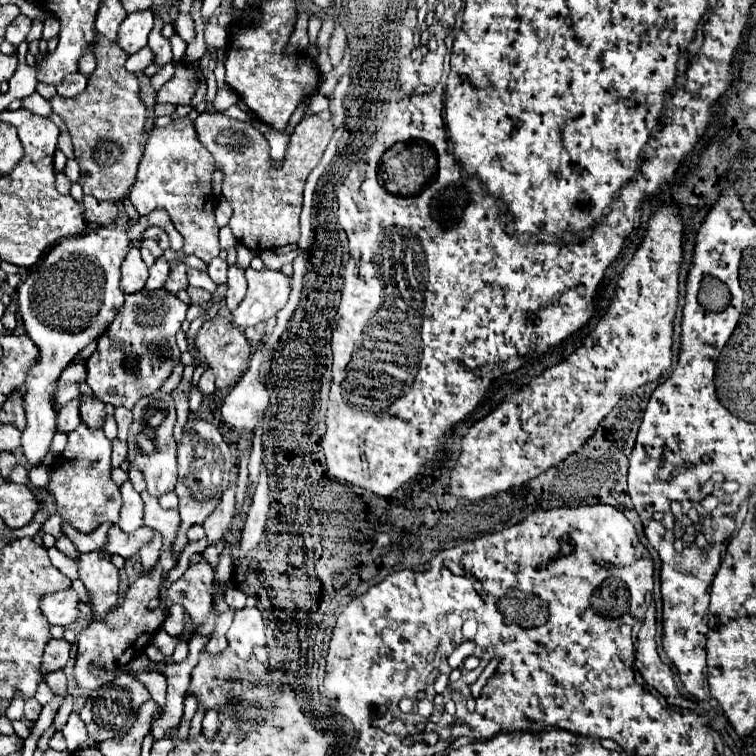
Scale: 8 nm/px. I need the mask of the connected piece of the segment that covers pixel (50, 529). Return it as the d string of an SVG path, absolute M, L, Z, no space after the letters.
M56 513L56 515L52 515L50 519L46 519L44 525L42 525L42 531L44 531L44 533L52 533L52 535L58 539L60 533L62 533L62 529L60 529L60 515Z

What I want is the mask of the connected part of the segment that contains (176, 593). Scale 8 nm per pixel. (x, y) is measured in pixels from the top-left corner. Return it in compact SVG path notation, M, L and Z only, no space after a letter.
M206 559L190 563L188 571L170 585L168 601L180 603L188 617L194 621L194 627L202 625L208 617L212 603L212 567Z

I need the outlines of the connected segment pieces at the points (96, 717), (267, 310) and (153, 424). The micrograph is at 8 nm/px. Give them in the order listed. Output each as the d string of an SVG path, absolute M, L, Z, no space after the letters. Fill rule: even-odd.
M122 673L118 679L114 679L112 687L108 685L104 689L92 691L86 699L84 709L80 711L80 717L82 717L82 721L86 723L86 729L88 729L88 737L92 737L96 743L100 743L104 739L122 737L124 733L128 733L128 729L136 721L136 713L138 713L140 705L148 699L150 699L148 689L130 673Z
M246 269L246 279L248 293L232 313L232 323L238 329L266 323L270 317L276 317L276 313L288 303L292 291L292 277L282 271Z
M156 391L152 397L140 399L134 409L134 421L128 431L128 459L132 465L136 465L144 481L148 485L148 493L152 497L160 497L176 487L176 439L172 435L174 423L176 423L176 409L170 393Z

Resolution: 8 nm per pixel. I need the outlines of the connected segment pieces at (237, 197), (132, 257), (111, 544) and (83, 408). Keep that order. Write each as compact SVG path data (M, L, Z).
M206 111L200 113L194 125L200 141L214 155L216 167L224 171L222 195L234 211L230 219L230 229L238 239L238 243L252 251L276 249L282 245L298 243L302 191L310 171L318 165L324 149L328 147L334 135L332 119L322 121L318 115L304 117L296 125L286 149L286 157L280 161L278 167L270 157L266 137L250 123L232 119L224 113Z
M130 249L128 257L122 263L122 289L124 293L138 293L144 289L148 279L148 267L140 257L140 249Z
M114 525L108 531L108 543L106 543L106 551L110 555L122 555L122 557L134 557L138 553L138 549L144 547L146 541L152 541L152 533L154 529L150 527L140 527L134 533L124 533L120 531L118 525Z
M80 397L80 417L90 429L100 429L104 425L104 403L96 397Z

